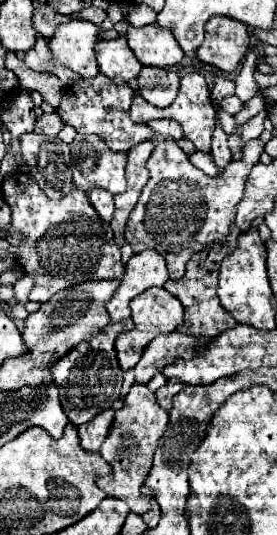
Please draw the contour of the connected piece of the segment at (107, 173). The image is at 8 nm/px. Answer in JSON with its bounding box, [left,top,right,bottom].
[71,135,125,195]

